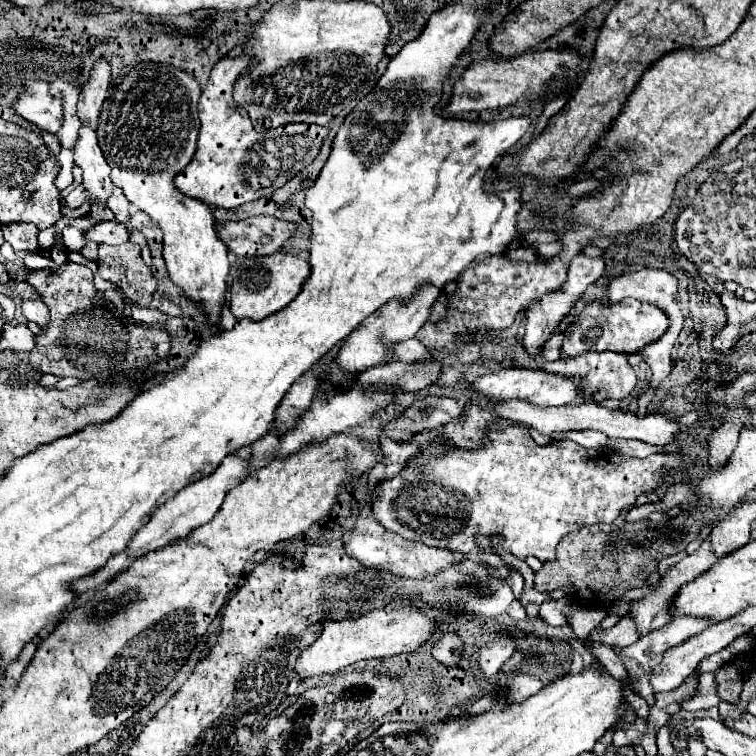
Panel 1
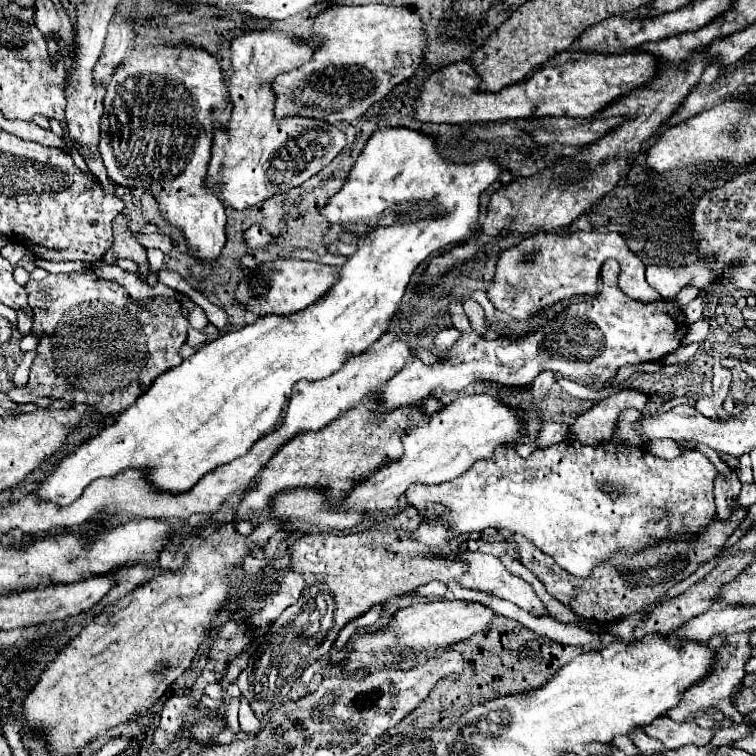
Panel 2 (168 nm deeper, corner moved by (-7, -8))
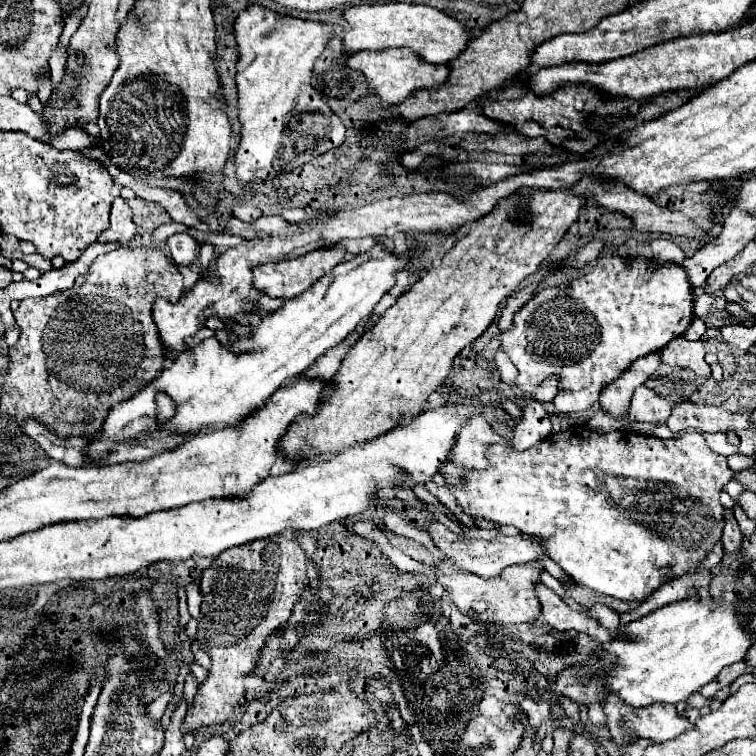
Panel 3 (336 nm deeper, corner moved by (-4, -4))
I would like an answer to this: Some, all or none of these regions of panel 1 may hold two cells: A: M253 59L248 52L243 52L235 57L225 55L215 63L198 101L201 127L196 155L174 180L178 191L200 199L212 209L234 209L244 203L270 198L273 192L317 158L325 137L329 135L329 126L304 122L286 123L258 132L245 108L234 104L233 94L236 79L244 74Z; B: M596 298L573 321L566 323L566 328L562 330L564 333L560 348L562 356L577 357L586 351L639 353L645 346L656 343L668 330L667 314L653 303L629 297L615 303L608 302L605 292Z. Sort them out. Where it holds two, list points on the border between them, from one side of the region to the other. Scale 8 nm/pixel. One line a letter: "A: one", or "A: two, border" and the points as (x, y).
A: one
B: one

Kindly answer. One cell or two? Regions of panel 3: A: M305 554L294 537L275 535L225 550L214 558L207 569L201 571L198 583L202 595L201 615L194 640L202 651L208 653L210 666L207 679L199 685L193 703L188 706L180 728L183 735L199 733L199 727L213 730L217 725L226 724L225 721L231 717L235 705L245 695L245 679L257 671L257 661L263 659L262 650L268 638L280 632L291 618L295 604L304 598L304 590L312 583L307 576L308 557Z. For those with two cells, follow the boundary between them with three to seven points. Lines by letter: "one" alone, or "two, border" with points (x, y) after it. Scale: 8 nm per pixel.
A: one

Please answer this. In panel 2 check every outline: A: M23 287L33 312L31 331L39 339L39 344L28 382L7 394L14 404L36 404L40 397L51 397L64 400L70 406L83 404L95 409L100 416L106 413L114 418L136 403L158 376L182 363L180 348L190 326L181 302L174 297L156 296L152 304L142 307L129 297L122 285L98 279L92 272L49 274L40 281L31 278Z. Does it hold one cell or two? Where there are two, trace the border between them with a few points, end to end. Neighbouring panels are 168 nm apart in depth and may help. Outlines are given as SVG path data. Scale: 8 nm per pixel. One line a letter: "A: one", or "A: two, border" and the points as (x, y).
A: one

